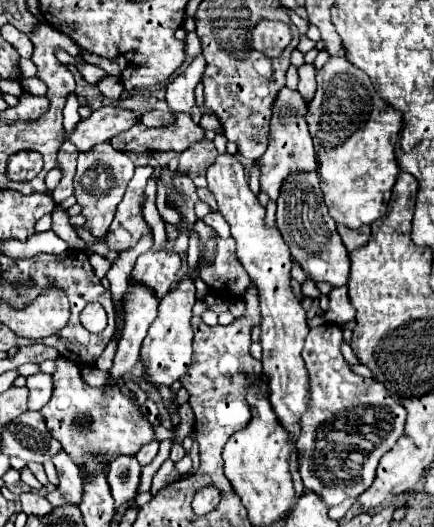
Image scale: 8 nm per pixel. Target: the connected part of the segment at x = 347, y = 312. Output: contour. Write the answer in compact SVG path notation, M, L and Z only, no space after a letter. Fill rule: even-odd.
M336 287L330 293L330 309L324 313L324 319L340 325L340 323L354 321L354 315L356 315L356 309L352 307L352 303L348 299L348 289L346 287Z

